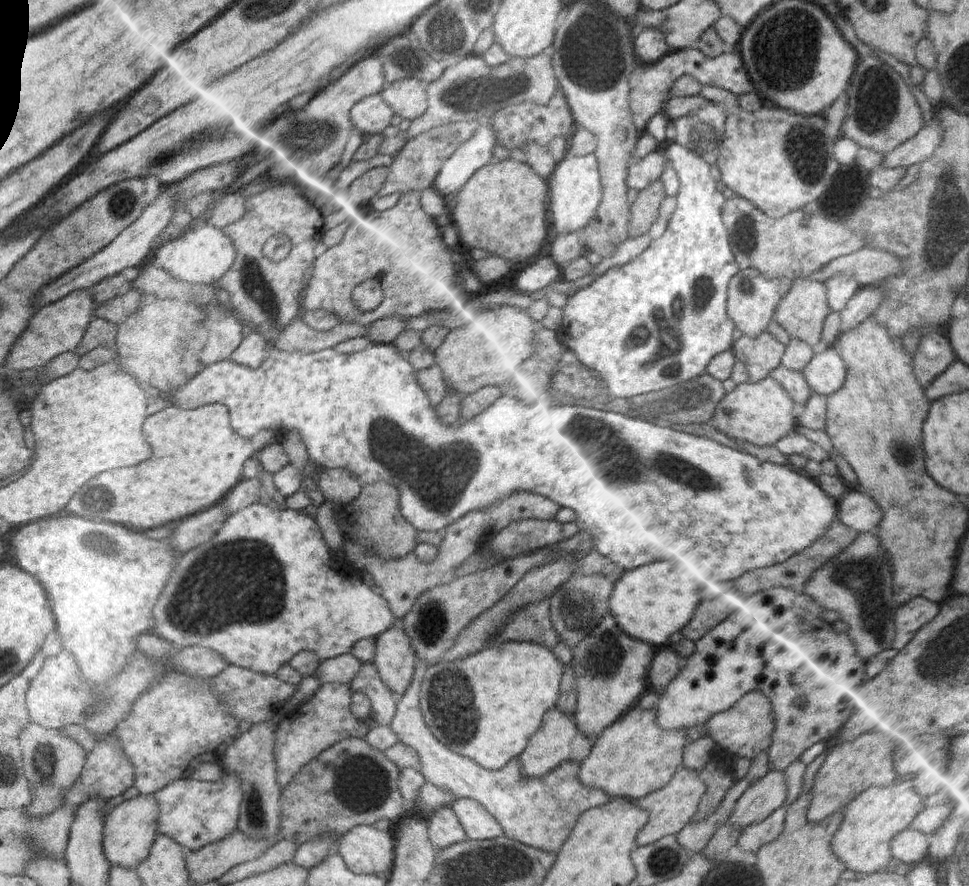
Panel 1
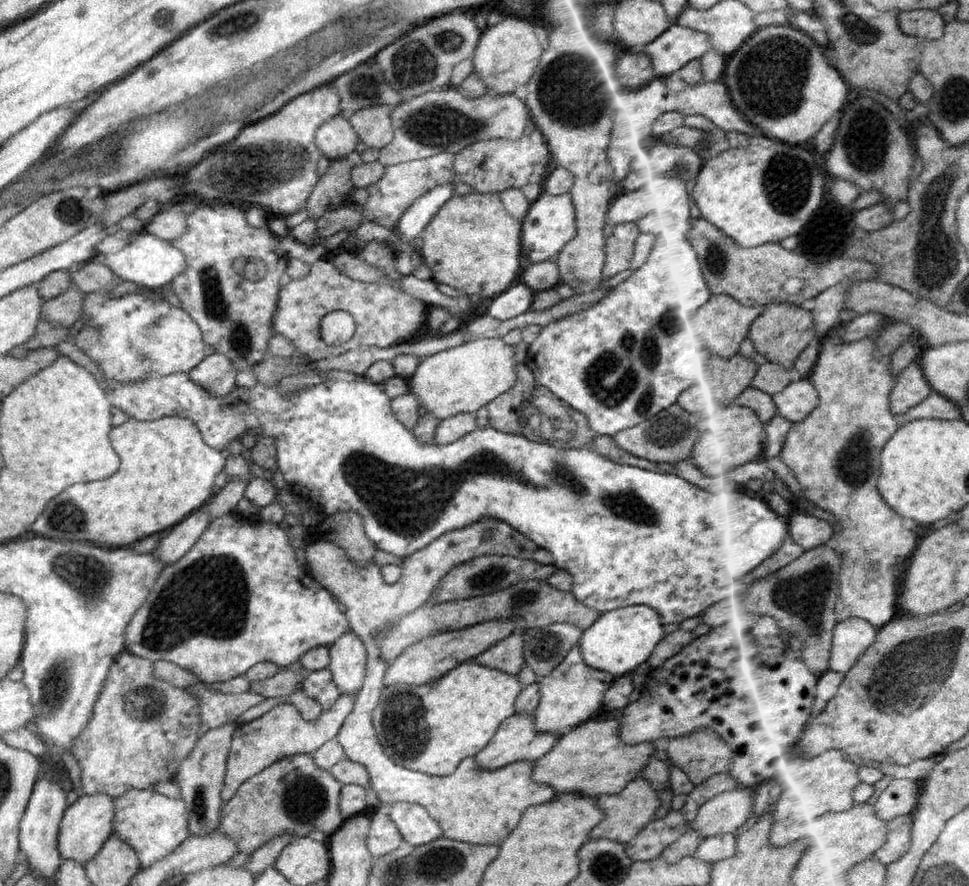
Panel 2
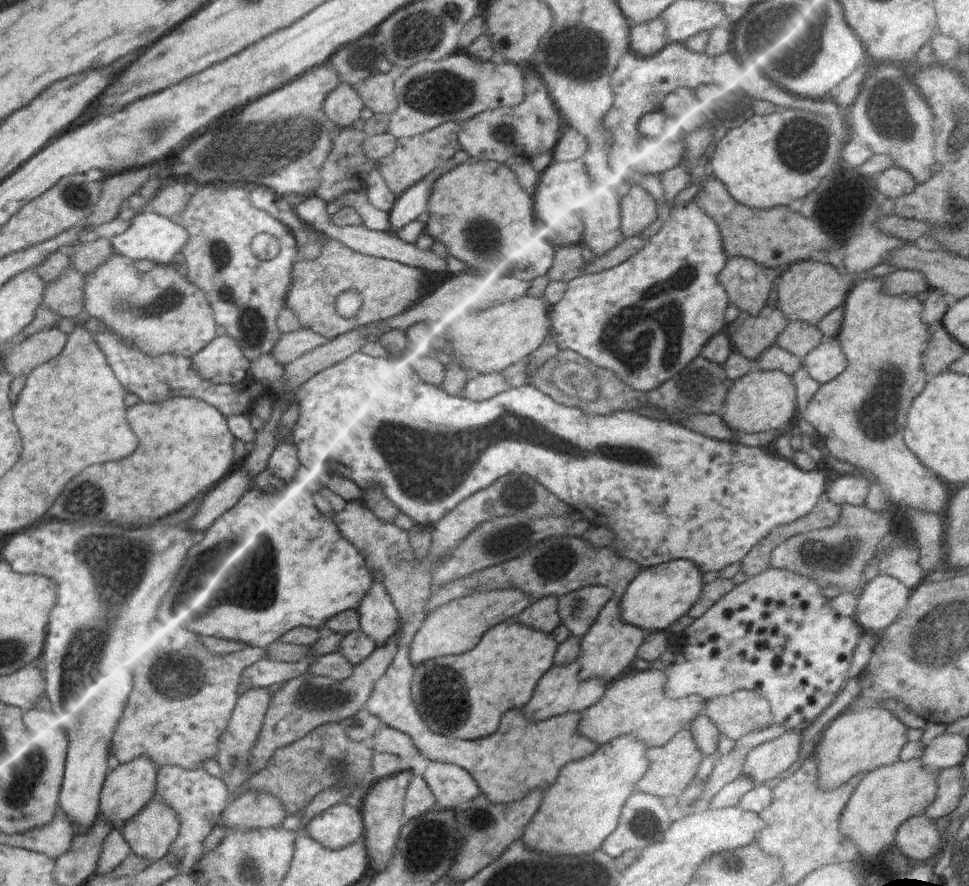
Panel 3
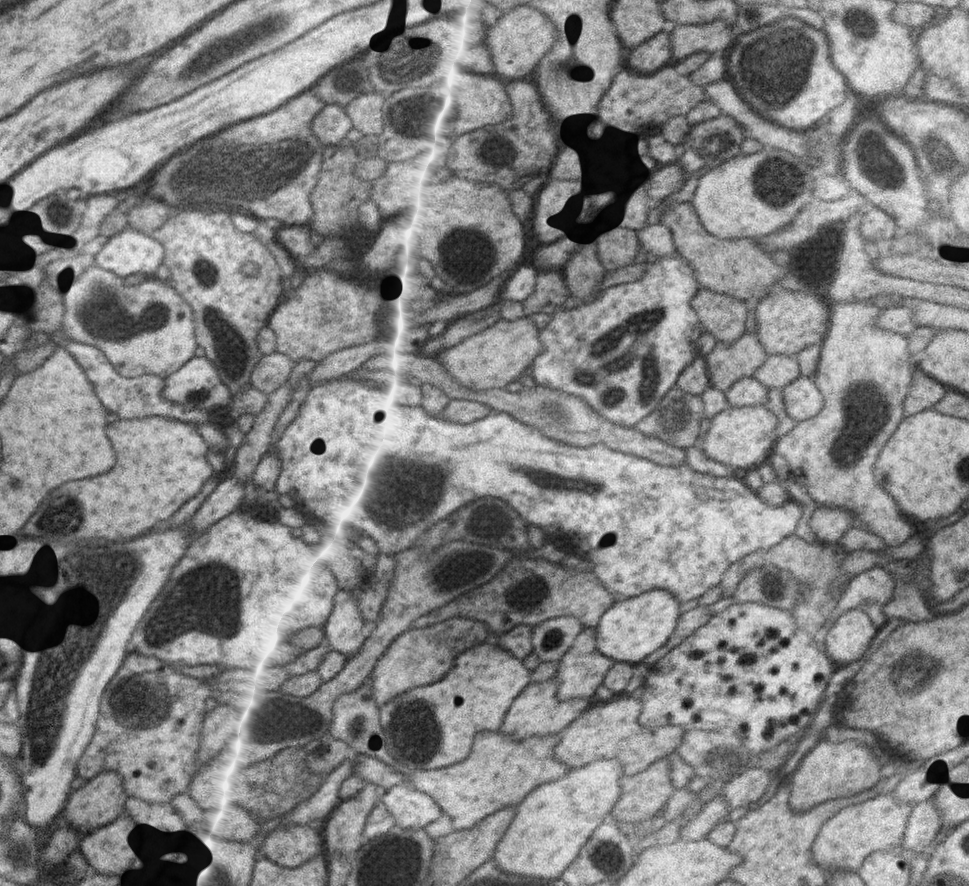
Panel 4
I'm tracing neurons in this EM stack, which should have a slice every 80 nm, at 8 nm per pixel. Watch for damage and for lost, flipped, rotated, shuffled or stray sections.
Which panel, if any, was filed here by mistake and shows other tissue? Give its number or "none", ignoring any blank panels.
none

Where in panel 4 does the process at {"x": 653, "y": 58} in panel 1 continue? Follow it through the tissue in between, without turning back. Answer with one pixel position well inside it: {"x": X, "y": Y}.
{"x": 655, "y": 55}

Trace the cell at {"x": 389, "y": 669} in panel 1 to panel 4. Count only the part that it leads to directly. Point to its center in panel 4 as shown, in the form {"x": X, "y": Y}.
{"x": 345, "y": 634}

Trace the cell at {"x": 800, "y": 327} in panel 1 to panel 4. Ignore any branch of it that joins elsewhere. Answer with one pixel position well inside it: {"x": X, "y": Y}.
{"x": 787, "y": 322}

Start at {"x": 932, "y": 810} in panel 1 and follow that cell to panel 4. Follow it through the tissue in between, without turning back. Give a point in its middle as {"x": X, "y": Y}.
{"x": 924, "y": 823}

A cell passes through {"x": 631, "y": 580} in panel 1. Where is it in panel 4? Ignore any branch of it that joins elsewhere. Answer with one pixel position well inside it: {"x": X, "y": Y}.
{"x": 634, "y": 629}

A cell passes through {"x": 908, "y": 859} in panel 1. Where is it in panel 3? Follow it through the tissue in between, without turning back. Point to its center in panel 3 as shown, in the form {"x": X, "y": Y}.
{"x": 919, "y": 838}

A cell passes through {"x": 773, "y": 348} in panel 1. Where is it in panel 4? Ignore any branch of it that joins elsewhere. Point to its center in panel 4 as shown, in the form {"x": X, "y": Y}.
{"x": 728, "y": 363}

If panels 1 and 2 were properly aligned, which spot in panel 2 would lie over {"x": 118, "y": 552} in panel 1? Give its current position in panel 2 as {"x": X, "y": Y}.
{"x": 88, "y": 575}

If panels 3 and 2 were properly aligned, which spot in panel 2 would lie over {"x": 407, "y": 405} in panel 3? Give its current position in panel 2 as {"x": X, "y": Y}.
{"x": 382, "y": 440}

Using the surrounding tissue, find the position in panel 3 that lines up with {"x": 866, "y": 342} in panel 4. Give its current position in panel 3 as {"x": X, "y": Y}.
{"x": 889, "y": 302}

